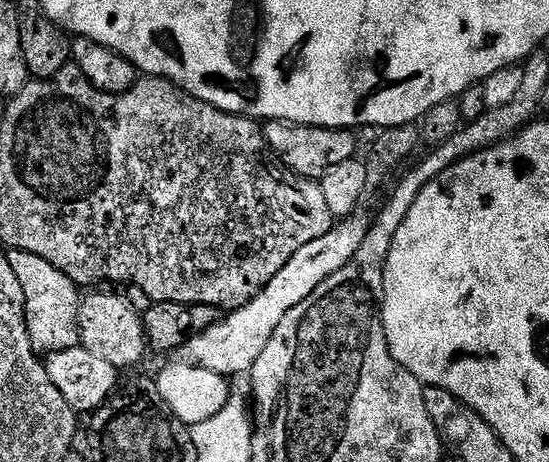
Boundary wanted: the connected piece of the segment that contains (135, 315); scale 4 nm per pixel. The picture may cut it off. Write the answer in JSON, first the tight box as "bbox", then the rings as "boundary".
{"bbox":[78,291,148,370],"boundary":[[[113,291],[98,292],[83,299],[78,311],[78,338],[81,347],[98,355],[104,362],[112,362],[112,366],[119,370],[136,367],[148,353],[143,313],[128,306],[128,302]]]}

